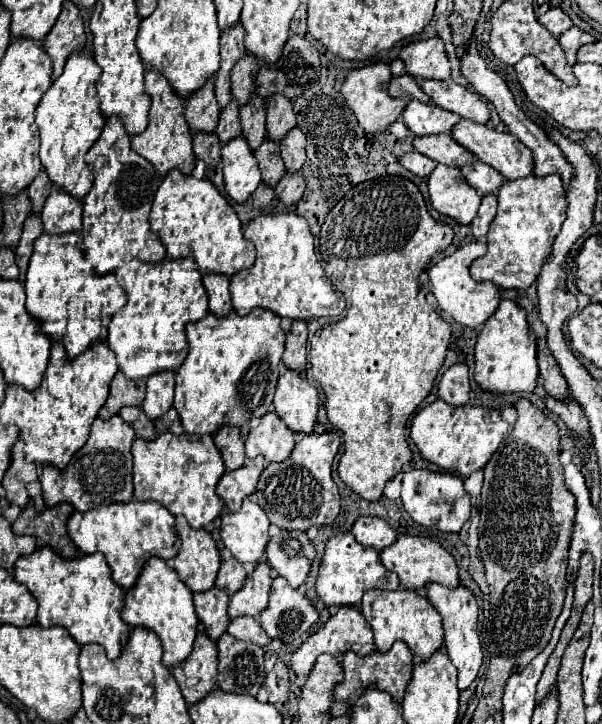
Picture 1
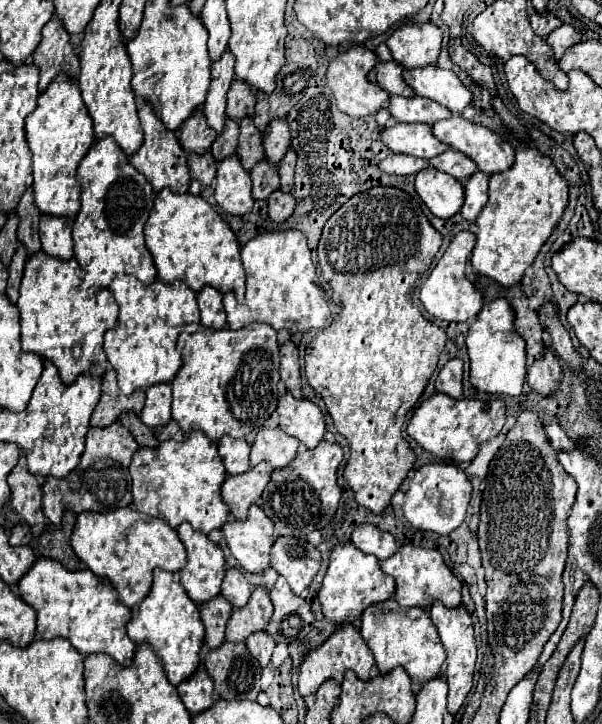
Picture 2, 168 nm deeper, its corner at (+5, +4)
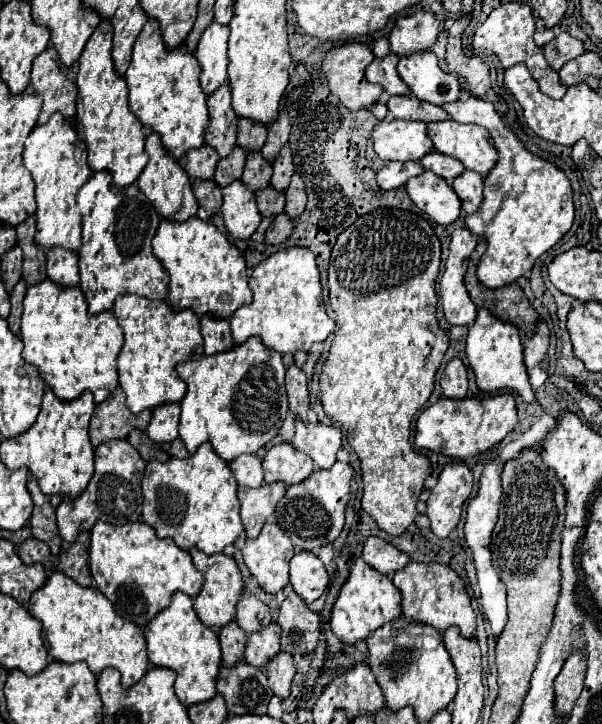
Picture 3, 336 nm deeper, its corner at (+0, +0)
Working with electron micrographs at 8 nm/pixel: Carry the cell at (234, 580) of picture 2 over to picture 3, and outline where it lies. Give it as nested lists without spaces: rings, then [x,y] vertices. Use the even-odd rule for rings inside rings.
[[[243,594],[243,598],[237,604],[237,624],[245,630],[245,634],[257,632],[259,628],[265,628],[265,624],[271,624],[271,610],[255,596]]]

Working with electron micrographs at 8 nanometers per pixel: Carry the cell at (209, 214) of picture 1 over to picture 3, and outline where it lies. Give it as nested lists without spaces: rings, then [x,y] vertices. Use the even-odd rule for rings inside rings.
[[[189,218],[187,222],[175,224],[169,220],[161,220],[159,230],[153,238],[153,254],[161,260],[161,264],[165,266],[165,270],[171,276],[169,282],[169,296],[167,302],[173,310],[193,310],[199,318],[209,314],[213,318],[229,318],[237,308],[251,304],[253,300],[253,292],[247,286],[247,266],[245,260],[241,256],[241,252],[237,248],[233,248],[233,244],[227,240],[225,234],[221,234],[211,222],[205,222],[201,218]]]

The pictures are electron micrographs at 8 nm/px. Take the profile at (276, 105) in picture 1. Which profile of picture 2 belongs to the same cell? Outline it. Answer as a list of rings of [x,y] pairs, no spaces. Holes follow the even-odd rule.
[[[278,118],[278,120],[272,120],[264,134],[262,134],[262,142],[264,142],[264,152],[266,152],[266,158],[278,166],[278,162],[282,160],[282,156],[286,154],[288,146],[290,146],[290,130],[288,130],[288,124],[284,118]]]

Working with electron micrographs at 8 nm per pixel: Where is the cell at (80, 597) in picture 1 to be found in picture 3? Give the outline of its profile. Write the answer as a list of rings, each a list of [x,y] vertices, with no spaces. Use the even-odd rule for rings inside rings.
[[[55,572],[49,576],[47,584],[31,596],[29,612],[43,626],[43,640],[45,640],[47,652],[53,660],[63,662],[63,664],[85,662],[93,674],[99,674],[103,668],[115,668],[121,674],[123,688],[131,688],[147,674],[149,660],[147,660],[147,646],[145,646],[143,630],[139,626],[123,620],[121,616],[117,616],[115,610],[111,608],[111,602],[105,600],[105,596],[97,588],[83,588],[83,586],[75,584],[71,578]]]

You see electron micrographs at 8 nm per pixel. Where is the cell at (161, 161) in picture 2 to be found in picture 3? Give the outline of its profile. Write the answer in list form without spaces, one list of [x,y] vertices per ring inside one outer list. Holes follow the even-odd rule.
[[[149,134],[145,140],[145,150],[149,154],[149,164],[137,180],[139,190],[147,196],[147,200],[151,200],[151,204],[155,206],[155,210],[161,218],[167,218],[171,222],[185,222],[185,220],[193,218],[197,214],[199,204],[191,192],[191,178],[187,178],[187,172],[183,172],[183,168],[169,156],[169,152],[163,148],[159,136]]]

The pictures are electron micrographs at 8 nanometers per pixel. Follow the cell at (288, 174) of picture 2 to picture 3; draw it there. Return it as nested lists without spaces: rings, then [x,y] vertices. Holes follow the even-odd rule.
[[[295,174],[295,176],[293,176],[293,180],[291,180],[291,184],[289,184],[289,188],[287,188],[285,196],[287,196],[285,214],[287,214],[291,220],[297,220],[297,218],[303,214],[305,206],[307,206],[305,186],[303,186],[303,180],[299,178],[299,174]]]

